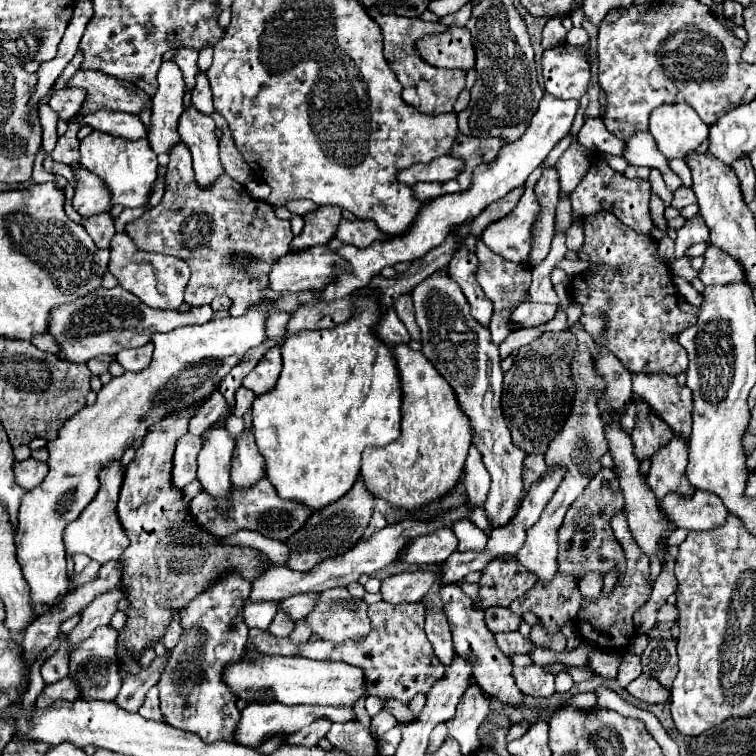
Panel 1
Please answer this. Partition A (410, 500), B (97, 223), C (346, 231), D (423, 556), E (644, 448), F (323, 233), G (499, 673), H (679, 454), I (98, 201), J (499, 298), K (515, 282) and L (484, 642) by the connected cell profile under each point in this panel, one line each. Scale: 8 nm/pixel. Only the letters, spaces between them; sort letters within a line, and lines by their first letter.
A
B
C
D
E
F
G L
H
I
J K

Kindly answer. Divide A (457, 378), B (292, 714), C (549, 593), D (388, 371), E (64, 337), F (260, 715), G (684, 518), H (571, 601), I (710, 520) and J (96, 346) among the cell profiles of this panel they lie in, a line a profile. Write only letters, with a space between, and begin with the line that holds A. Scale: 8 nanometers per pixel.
A
B F
C H
D
E J
G I

